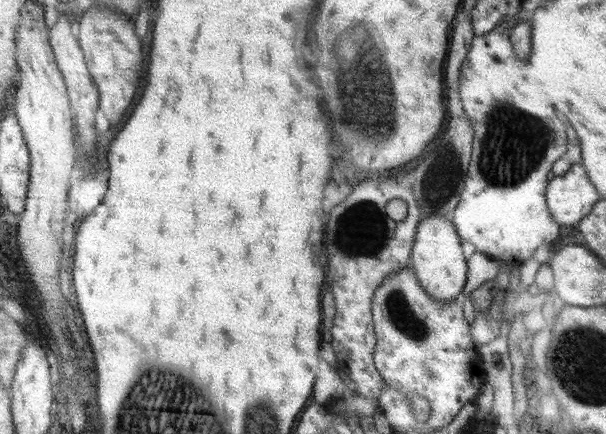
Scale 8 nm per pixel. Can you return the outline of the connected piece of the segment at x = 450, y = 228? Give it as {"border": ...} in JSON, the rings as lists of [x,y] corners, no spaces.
{"border":[[[444,214],[424,216],[422,224],[418,226],[418,242],[412,248],[412,270],[416,270],[422,286],[426,286],[428,294],[432,294],[438,302],[450,304],[460,294],[464,294],[466,284],[470,280],[470,260],[466,260],[462,250],[462,234],[454,220],[448,220]]]}

